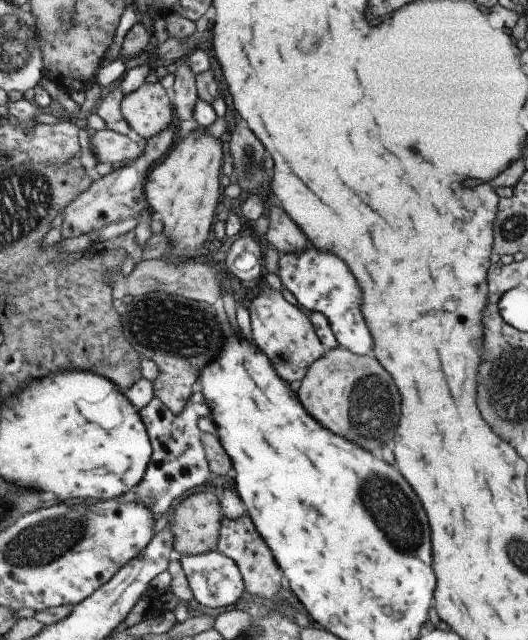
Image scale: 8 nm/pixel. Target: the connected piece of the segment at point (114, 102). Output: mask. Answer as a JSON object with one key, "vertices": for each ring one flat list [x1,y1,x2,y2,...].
{"vertices":[[118,82,109,90,104,90,100,100,97,102,96,109,93,110,105,123,105,129,127,136,128,139,135,139,136,132,129,128,124,121,120,111,120,102,122,99]]}

